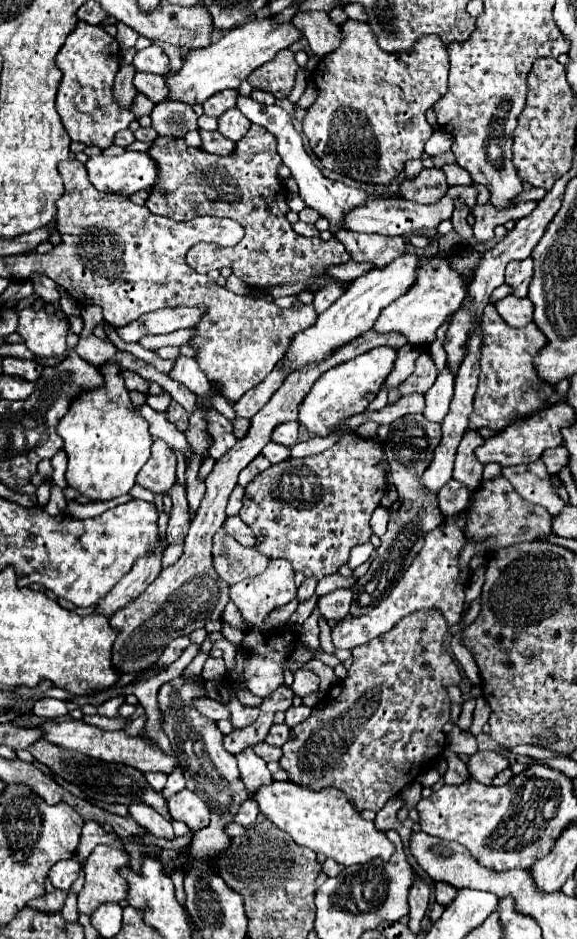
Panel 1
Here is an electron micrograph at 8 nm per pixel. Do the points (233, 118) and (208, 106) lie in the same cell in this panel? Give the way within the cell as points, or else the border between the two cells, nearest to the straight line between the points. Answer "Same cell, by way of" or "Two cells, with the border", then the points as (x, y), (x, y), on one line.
Two cells, with the border (217, 118), (221, 117), (221, 115), (223, 115), (223, 113), (225, 113), (227, 109), (232, 109), (236, 106)

